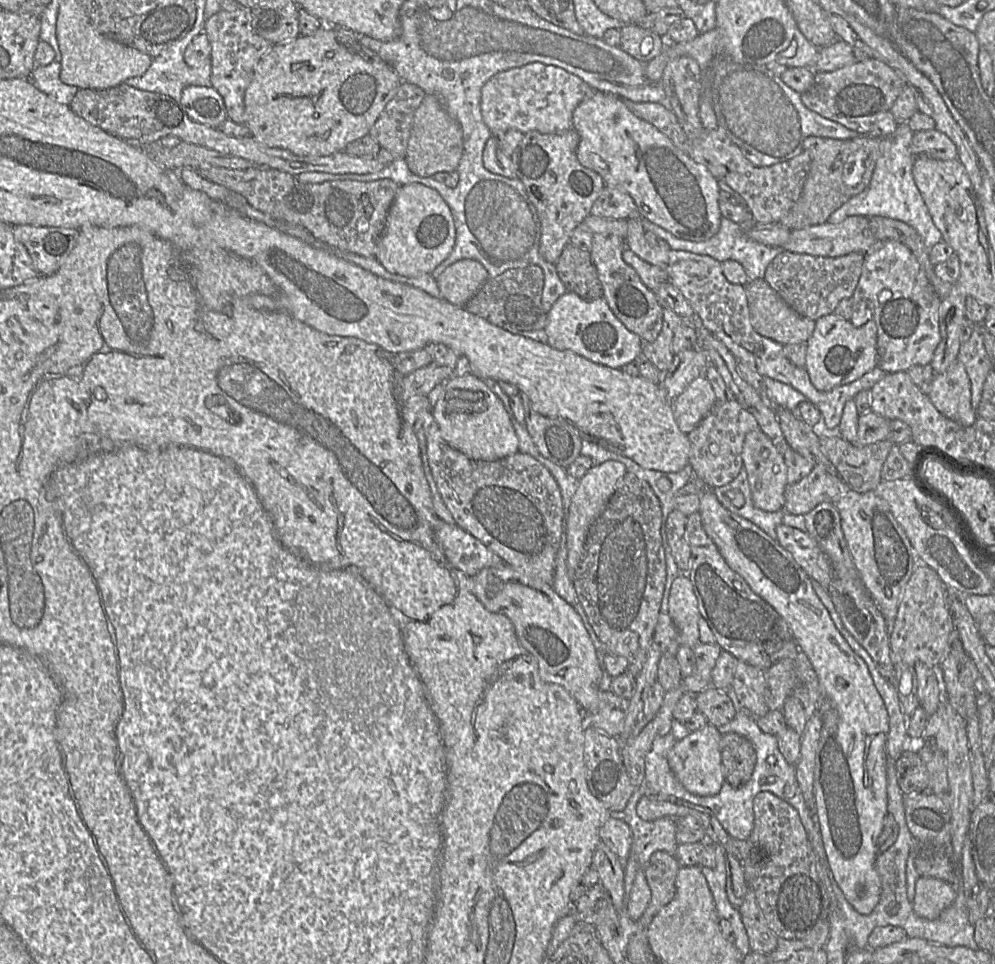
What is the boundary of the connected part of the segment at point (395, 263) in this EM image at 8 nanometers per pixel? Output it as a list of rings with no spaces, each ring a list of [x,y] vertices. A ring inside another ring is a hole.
[[[420,183],[400,186],[389,209],[375,257],[390,273],[405,277],[431,274],[452,252],[456,240],[454,217],[439,192]]]

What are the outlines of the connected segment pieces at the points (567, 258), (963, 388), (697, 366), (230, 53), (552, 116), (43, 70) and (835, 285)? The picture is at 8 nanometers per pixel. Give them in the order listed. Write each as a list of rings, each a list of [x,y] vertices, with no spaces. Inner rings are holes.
[[[568,244],[555,267],[567,292],[576,293],[585,300],[603,297],[603,287],[590,251]]]
[[[955,361],[941,374],[931,379],[928,397],[935,408],[947,418],[964,426],[978,418],[971,403],[971,383],[964,365]]]
[[[703,349],[685,350],[675,354],[662,385],[669,398],[675,400],[693,380],[701,375],[701,370],[706,365],[708,365],[708,355]]]
[[[248,8],[220,10],[205,21],[204,29],[211,44],[211,86],[222,96],[228,118],[235,123],[245,124],[245,91],[259,61],[275,44],[254,31]]]
[[[540,62],[511,68],[494,75],[482,88],[482,116],[492,135],[517,130],[554,134],[572,128],[577,106],[594,91],[578,76]]]
[[[53,61],[46,66],[35,66],[30,80],[35,86],[60,104],[69,105],[79,88],[63,83],[60,79],[61,64]]]
[[[781,250],[765,270],[763,279],[800,316],[816,321],[833,314],[838,303],[851,298],[858,284],[865,253],[822,257]]]

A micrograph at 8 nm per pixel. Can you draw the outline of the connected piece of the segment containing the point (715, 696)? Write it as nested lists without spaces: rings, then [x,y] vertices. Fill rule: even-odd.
[[[709,687],[695,698],[698,712],[704,714],[710,725],[720,728],[730,723],[736,716],[737,710],[731,693]]]

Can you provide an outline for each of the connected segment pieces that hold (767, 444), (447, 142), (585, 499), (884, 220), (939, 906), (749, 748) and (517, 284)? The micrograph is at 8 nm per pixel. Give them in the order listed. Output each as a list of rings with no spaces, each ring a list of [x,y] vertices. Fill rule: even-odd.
[[[760,429],[746,434],[741,456],[754,506],[768,512],[782,510],[785,502],[784,491],[788,484],[784,456]]]
[[[426,95],[413,117],[411,135],[404,160],[420,177],[432,177],[438,172],[457,171],[463,154],[463,132],[459,123],[446,111],[435,95]]]
[[[608,460],[600,465],[595,465],[579,479],[579,487],[573,495],[566,526],[567,534],[567,569],[568,576],[574,579],[576,569],[582,559],[585,541],[590,527],[605,510],[611,496],[616,490],[618,481],[627,472],[624,464]]]
[[[882,216],[870,217],[869,226],[871,232],[873,233],[873,235],[878,241],[894,240],[907,246],[917,258],[919,264],[922,266],[926,274],[927,279],[929,280],[931,286],[935,290],[935,286],[931,280],[933,276],[933,264],[929,260],[922,238],[914,228],[912,228],[911,226],[900,220],[895,220],[892,218],[882,217]]]
[[[919,877],[915,882],[912,907],[919,917],[934,920],[948,908],[955,898],[954,887],[933,877]]]
[[[736,733],[722,737],[720,744],[723,775],[732,787],[740,788],[751,778],[757,762],[752,743]]]
[[[539,266],[510,269],[499,276],[489,278],[464,308],[509,332],[541,330],[547,323],[547,313],[542,305],[543,288],[544,273]]]

